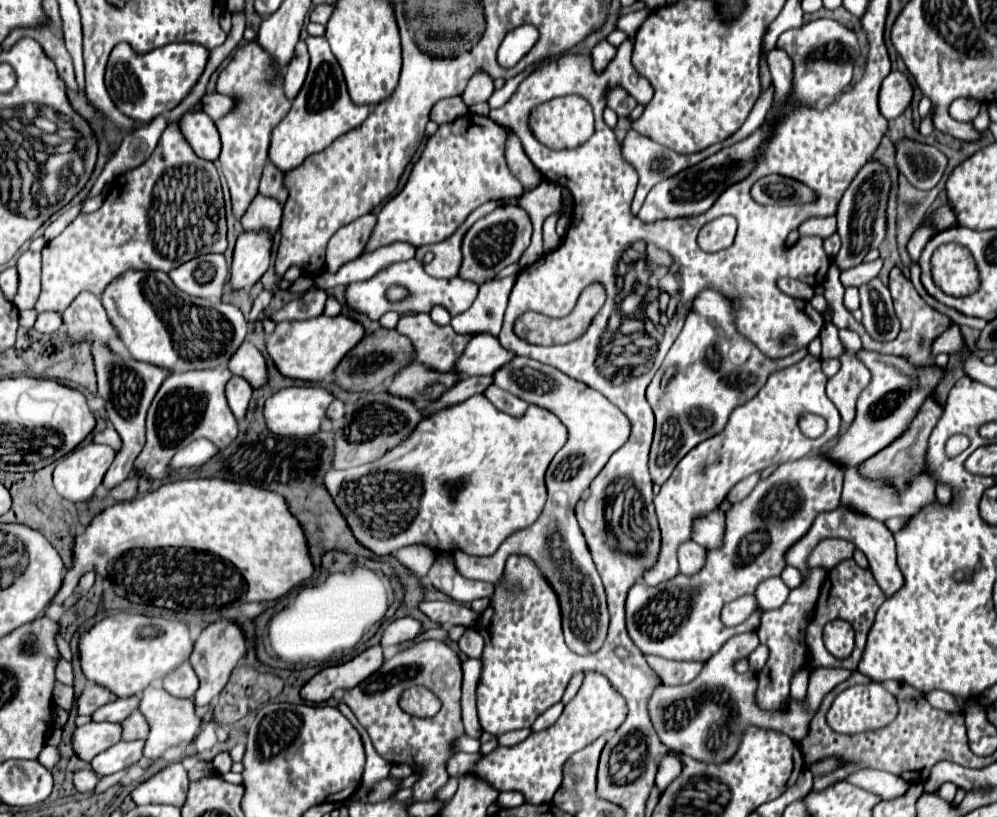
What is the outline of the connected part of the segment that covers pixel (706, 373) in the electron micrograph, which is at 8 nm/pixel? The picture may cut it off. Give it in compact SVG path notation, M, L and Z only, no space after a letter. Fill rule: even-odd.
M701 290L687 314L685 326L665 356L661 368L646 390L655 414L655 438L649 454L649 472L655 484L663 484L677 462L699 442L715 436L727 424L729 414L751 400L769 374L797 364L807 350L801 348L785 358L767 358L735 328L733 300L719 290ZM741 344L747 344L741 348ZM669 406L669 408L667 408Z

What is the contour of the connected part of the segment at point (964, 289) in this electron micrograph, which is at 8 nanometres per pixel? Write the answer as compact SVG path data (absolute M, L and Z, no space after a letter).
M943 244L931 258L933 282L949 296L969 296L979 290L981 276L973 254L961 244Z

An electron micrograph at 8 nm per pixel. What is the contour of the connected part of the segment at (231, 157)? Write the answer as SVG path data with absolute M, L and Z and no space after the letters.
M247 42L237 48L231 62L221 70L217 78L217 92L225 96L233 96L235 106L215 122L219 136L221 136L221 170L227 178L233 212L235 218L245 212L249 200L257 194L261 168L265 166L271 132L273 128L287 116L291 108L291 100L283 92L283 74L275 66L269 52L265 52L257 42Z

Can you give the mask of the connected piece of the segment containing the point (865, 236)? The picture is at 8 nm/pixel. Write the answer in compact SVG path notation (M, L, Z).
M869 160L861 172L855 176L851 186L845 190L839 206L837 206L837 232L841 236L841 250L835 256L837 264L841 266L841 260L849 260L851 266L857 266L863 262L869 248L878 248L885 238L885 208L887 208L887 194L889 194L891 182L887 170L879 164Z

